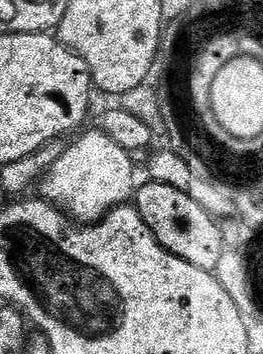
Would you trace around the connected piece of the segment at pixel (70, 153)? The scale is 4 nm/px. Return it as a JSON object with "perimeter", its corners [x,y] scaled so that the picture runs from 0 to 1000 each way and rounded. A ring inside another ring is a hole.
{"perimeter":[[[373,370],[312,373],[152,514],[152,554],[308,630],[365,630],[510,554],[498,432]]]}

